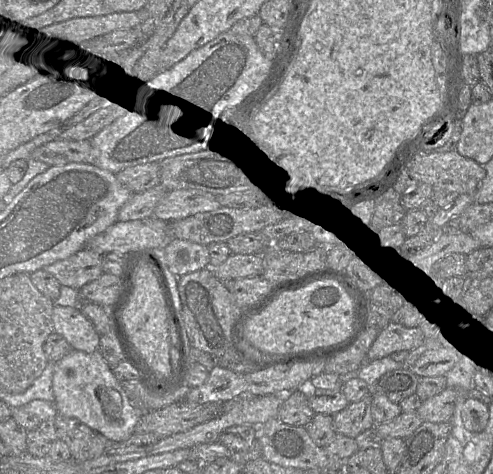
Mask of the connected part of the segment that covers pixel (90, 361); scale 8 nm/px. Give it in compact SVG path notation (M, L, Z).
M72 350L54 364L52 381L58 415L76 418L114 443L128 439L143 415L129 398L99 350L87 353Z

